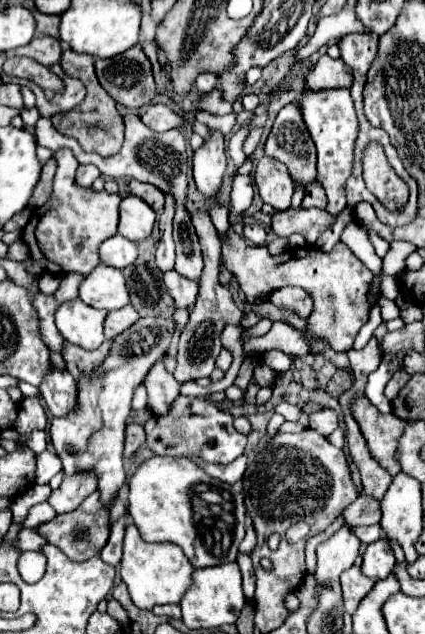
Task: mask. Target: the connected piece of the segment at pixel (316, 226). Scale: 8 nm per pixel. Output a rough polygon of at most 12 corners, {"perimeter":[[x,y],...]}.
{"perimeter":[[325,209],[273,213],[275,235],[299,233],[309,245],[335,221]]}

